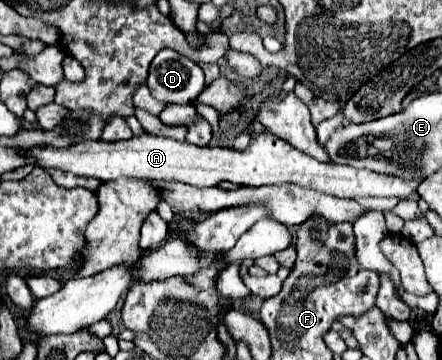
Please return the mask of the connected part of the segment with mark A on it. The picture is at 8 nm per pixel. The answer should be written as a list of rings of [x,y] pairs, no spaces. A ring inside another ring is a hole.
[[[144,133],[120,143],[106,141],[82,141],[70,149],[34,149],[38,167],[54,167],[70,171],[74,175],[98,177],[102,181],[134,177],[150,181],[178,181],[194,187],[216,187],[222,181],[230,181],[244,187],[262,187],[262,185],[282,185],[294,183],[298,187],[316,189],[320,193],[338,197],[338,199],[356,199],[356,197],[402,197],[406,199],[412,191],[418,189],[422,179],[400,179],[394,175],[374,173],[368,169],[354,169],[336,163],[320,163],[314,157],[294,149],[286,141],[274,137],[272,133],[262,133],[258,139],[252,139],[244,151],[226,149],[226,147],[196,147],[180,143],[170,137]]]

